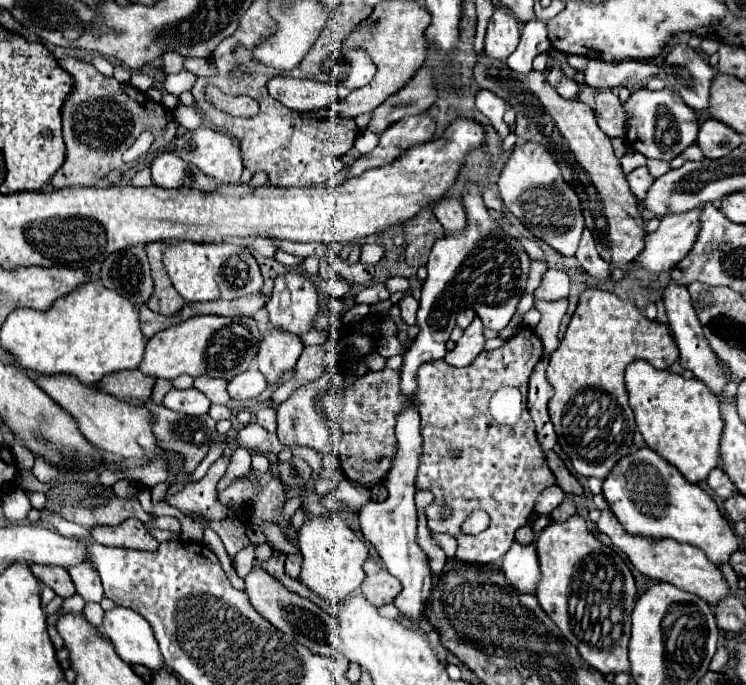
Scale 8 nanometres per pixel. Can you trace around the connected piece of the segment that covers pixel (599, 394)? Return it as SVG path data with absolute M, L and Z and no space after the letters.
M593 288L585 290L567 326L565 338L561 340L559 348L553 352L551 362L547 366L547 378L555 390L553 398L549 400L549 418L555 426L559 446L563 448L563 452L573 464L573 470L579 476L585 478L595 476L605 480L611 468L617 464L617 460L629 454L629 448L633 444L633 434L635 434L635 418L625 398L623 374L625 368L639 358L647 360L657 370L667 370L679 358L679 350L669 328L659 322L647 320L633 302L623 302L611 292L601 292Z

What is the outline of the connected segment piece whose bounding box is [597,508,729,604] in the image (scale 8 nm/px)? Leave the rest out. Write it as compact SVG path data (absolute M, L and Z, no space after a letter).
M607 508L601 512L601 518L597 520L597 530L607 534L613 542L613 546L617 546L621 552L627 554L627 558L631 560L631 564L647 578L657 580L657 582L669 582L685 592L697 594L701 596L705 602L717 602L719 598L729 594L729 586L723 578L723 574L719 572L719 568L709 562L703 554L703 550L697 550L697 546L689 546L689 544L681 544L673 538L649 538L649 536L641 536L641 534L629 534L615 518L615 514Z

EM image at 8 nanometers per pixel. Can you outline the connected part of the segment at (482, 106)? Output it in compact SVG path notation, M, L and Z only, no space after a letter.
M481 90L477 94L477 108L491 120L491 124L495 126L495 130L499 132L501 138L505 138L509 134L509 126L503 122L503 114L507 110L505 100L501 100L491 90Z

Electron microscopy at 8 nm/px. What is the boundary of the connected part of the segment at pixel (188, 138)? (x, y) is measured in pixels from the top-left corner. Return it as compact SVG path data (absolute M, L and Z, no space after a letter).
M197 128L191 132L185 132L177 138L175 142L175 152L177 156L181 156L185 162L195 164L201 172L205 172L207 176L213 176L219 184L233 184L239 182L241 172L243 172L243 162L241 162L241 148L239 142L235 138L231 138L229 134L221 132L221 130L213 130L213 128Z

